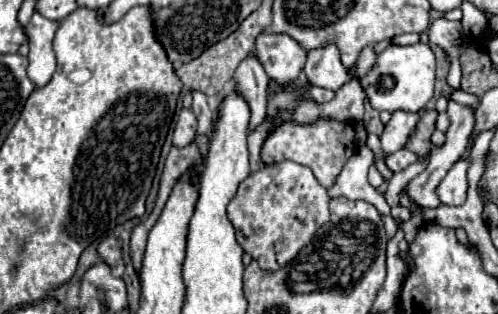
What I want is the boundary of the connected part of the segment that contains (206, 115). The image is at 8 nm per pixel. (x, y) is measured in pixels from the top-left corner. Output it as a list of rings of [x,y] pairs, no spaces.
[[[194,91],[194,101],[192,101],[192,111],[198,119],[198,133],[208,135],[212,131],[212,121],[214,121],[214,111],[208,103],[208,97],[200,91]]]

